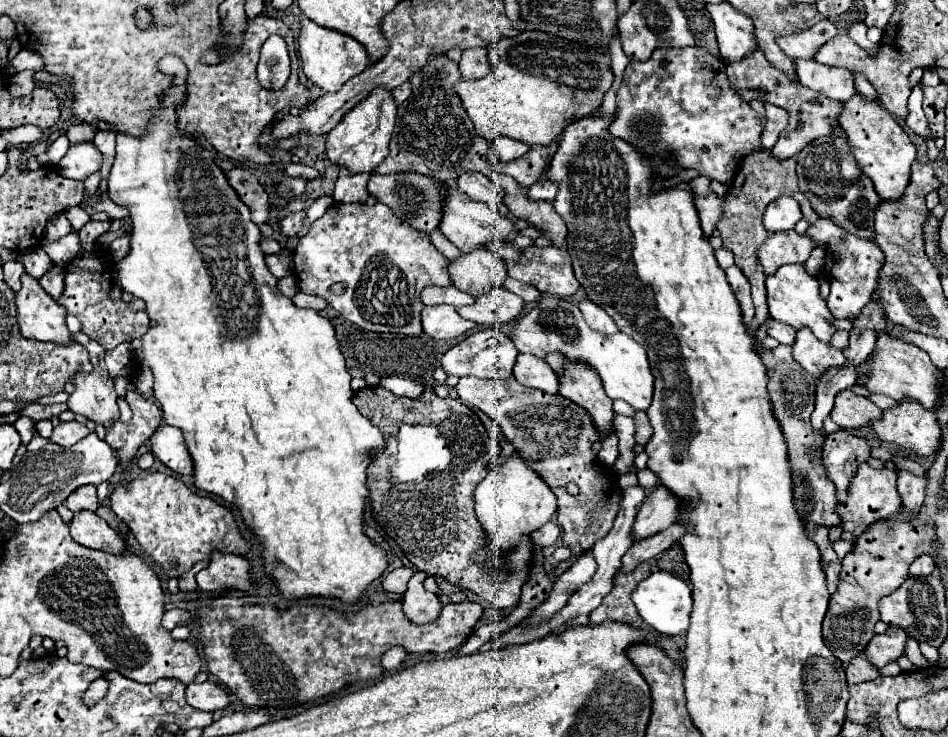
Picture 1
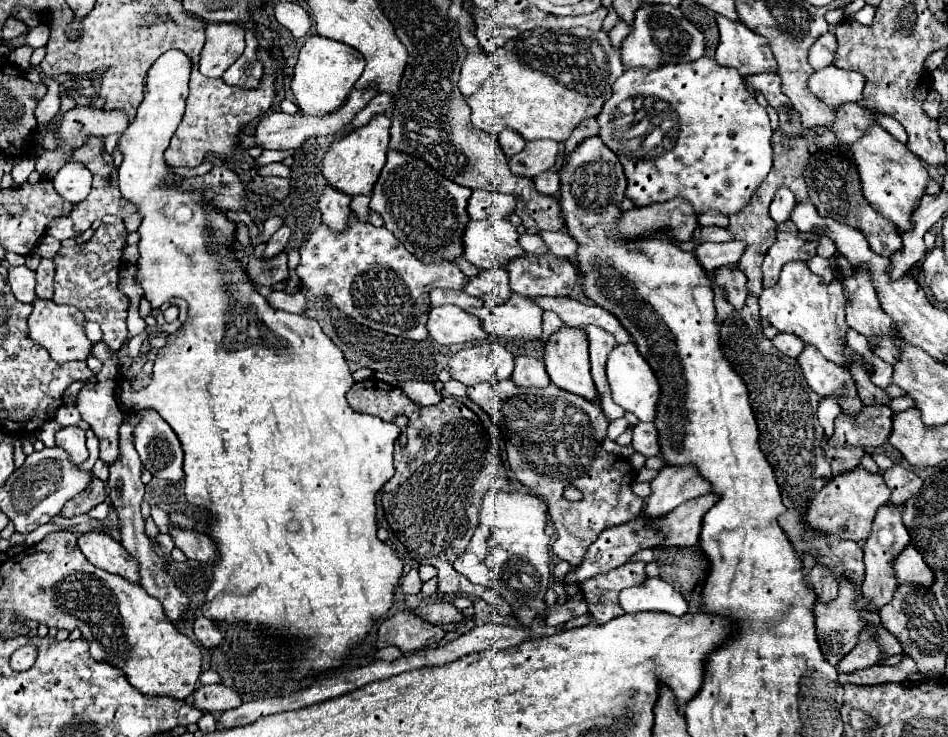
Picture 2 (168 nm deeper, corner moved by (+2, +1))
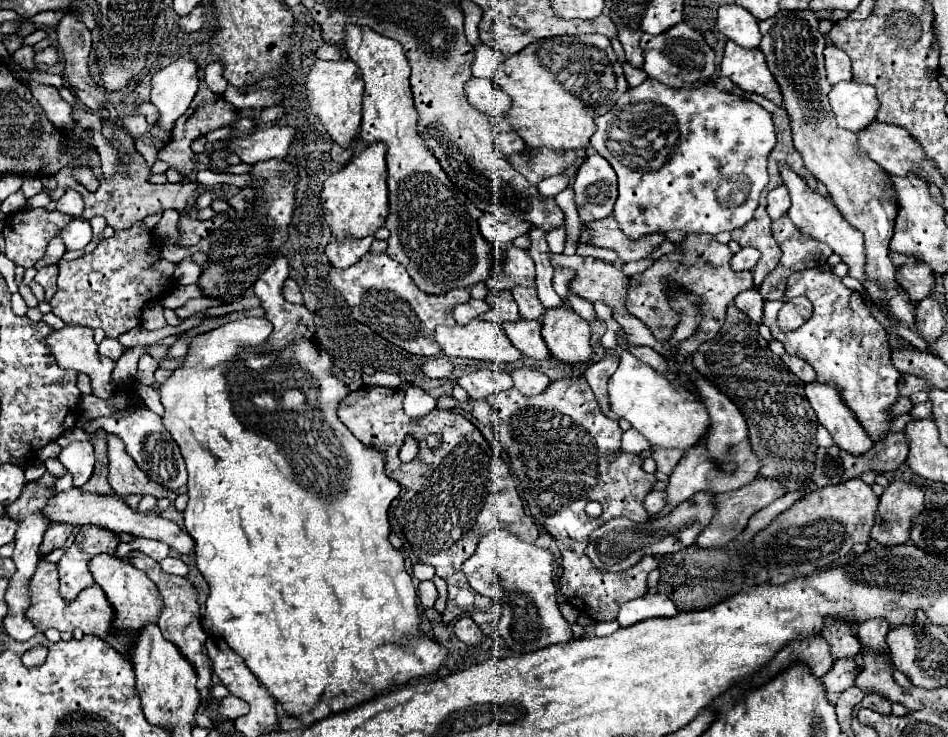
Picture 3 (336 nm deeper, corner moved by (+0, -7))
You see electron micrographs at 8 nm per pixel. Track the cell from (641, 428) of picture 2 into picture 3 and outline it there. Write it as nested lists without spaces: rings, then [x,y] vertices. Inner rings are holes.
[[[653,448],[653,458],[657,462],[657,470],[663,474],[671,474],[677,462],[681,460],[683,452],[681,450],[665,450],[665,448]]]

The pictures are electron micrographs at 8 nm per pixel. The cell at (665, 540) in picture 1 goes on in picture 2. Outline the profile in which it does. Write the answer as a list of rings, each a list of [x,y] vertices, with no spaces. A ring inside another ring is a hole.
[[[715,494],[699,496],[695,500],[681,504],[679,508],[675,508],[675,512],[667,514],[663,520],[657,520],[655,524],[651,524],[651,528],[663,534],[663,542],[659,546],[661,548],[695,546],[701,532],[701,520],[715,502],[717,502]]]

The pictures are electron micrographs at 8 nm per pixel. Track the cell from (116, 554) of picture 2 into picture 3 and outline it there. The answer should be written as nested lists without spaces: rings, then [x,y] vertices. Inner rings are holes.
[[[99,554],[89,562],[91,574],[95,578],[95,582],[101,586],[101,590],[105,592],[111,608],[115,610],[115,618],[113,618],[113,628],[111,634],[107,634],[107,642],[123,654],[123,658],[129,660],[127,652],[131,650],[131,638],[137,634],[141,634],[141,630],[147,624],[157,624],[159,616],[161,616],[161,594],[157,592],[157,586],[153,584],[153,580],[149,580],[149,576],[145,576],[145,572],[137,570],[135,566],[131,566],[125,560],[119,560],[115,556],[109,554]]]

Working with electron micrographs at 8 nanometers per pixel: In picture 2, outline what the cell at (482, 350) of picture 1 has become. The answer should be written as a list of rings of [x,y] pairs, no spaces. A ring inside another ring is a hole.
[[[487,340],[457,350],[445,370],[453,380],[471,386],[475,382],[507,380],[513,372],[513,352],[499,340]]]

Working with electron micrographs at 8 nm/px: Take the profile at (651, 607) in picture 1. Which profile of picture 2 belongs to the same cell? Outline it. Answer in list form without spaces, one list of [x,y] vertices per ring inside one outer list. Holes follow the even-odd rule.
[[[647,578],[635,588],[625,588],[619,594],[619,604],[629,614],[665,612],[671,616],[683,616],[687,612],[685,598],[661,578]]]

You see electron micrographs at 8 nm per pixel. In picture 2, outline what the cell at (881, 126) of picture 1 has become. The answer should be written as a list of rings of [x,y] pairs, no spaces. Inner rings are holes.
[[[873,122],[867,128],[867,134],[863,134],[855,144],[849,146],[853,154],[853,162],[859,170],[863,196],[879,210],[883,216],[887,216],[899,232],[905,232],[911,228],[911,214],[917,208],[921,196],[925,194],[929,174],[923,166],[923,162],[897,138],[893,138],[879,122]]]

